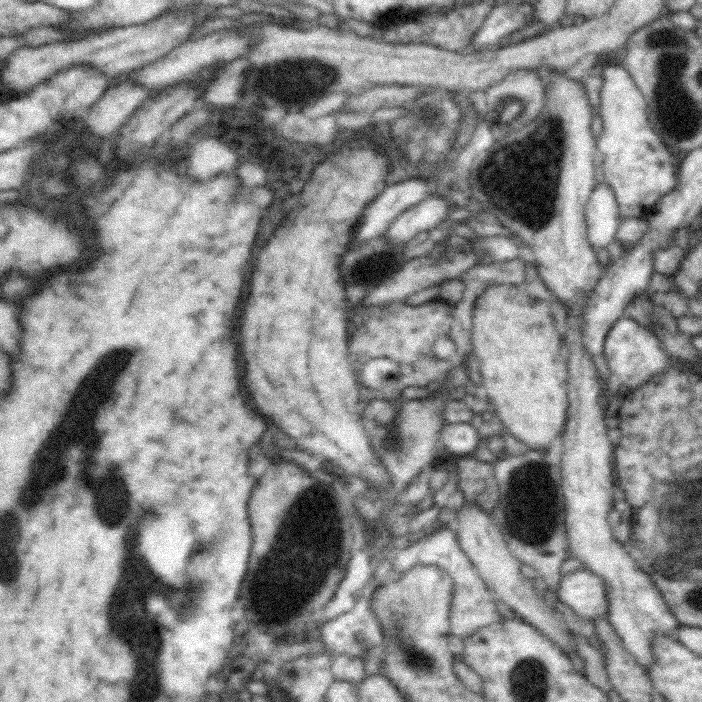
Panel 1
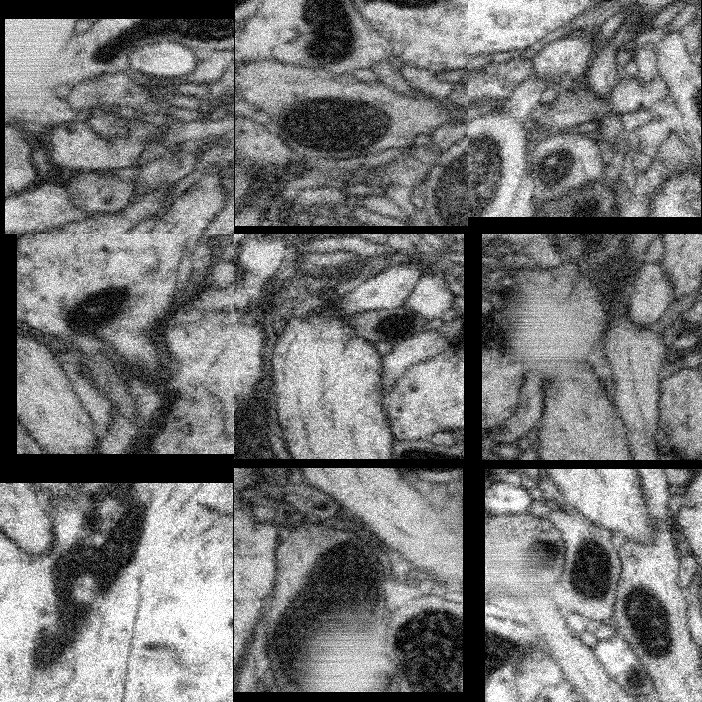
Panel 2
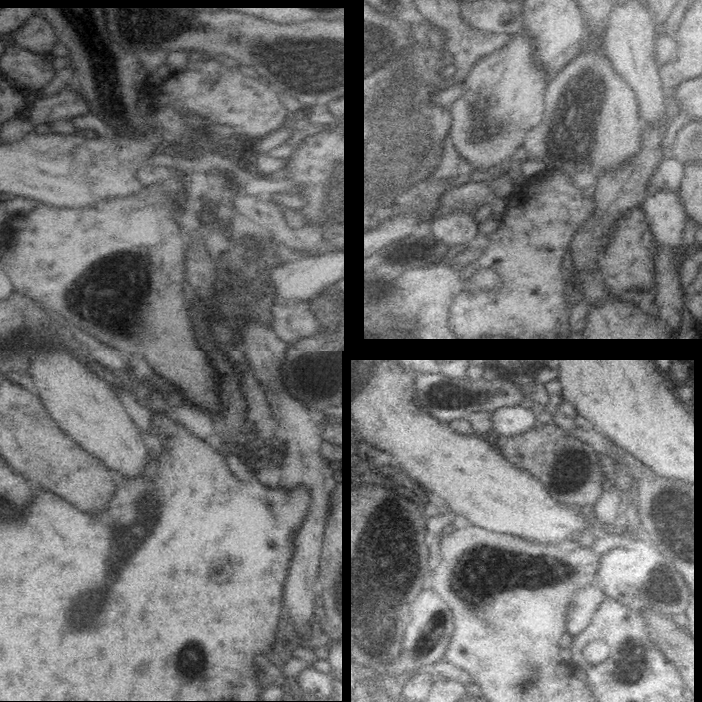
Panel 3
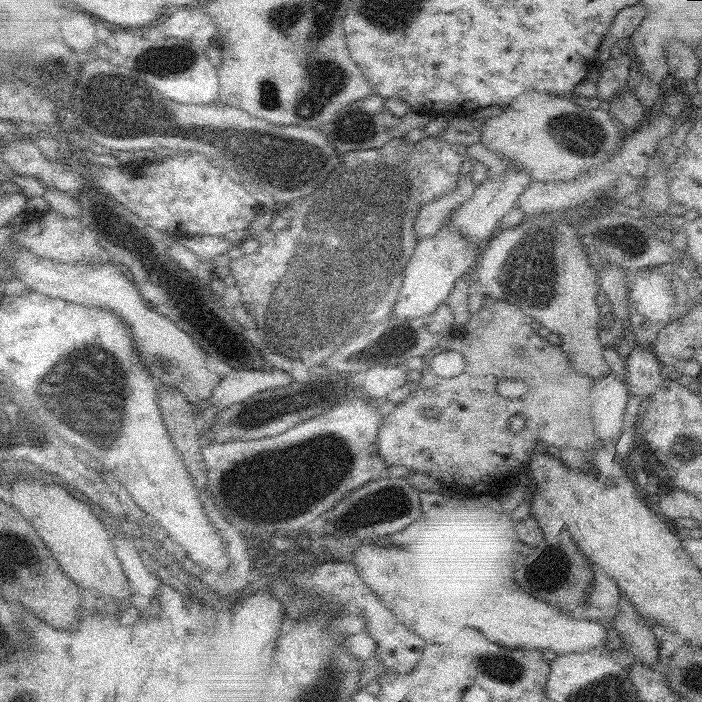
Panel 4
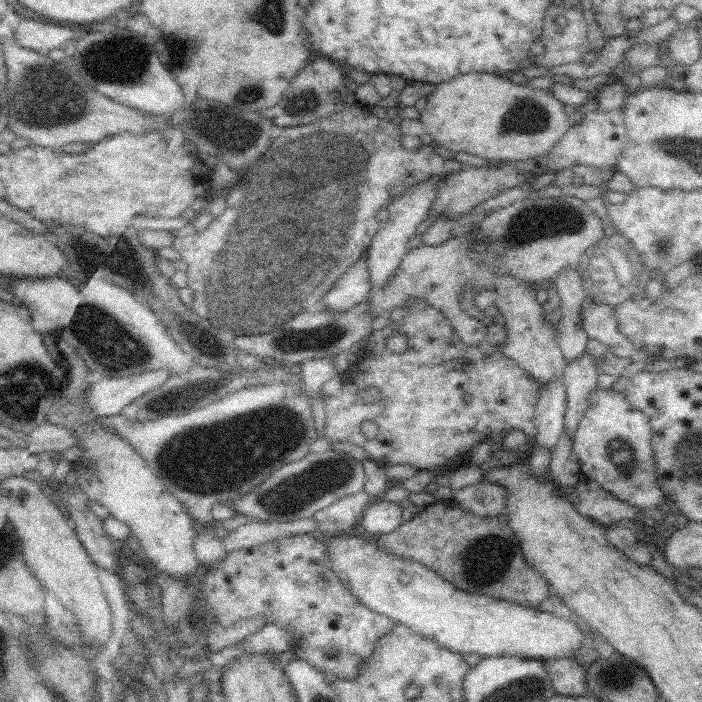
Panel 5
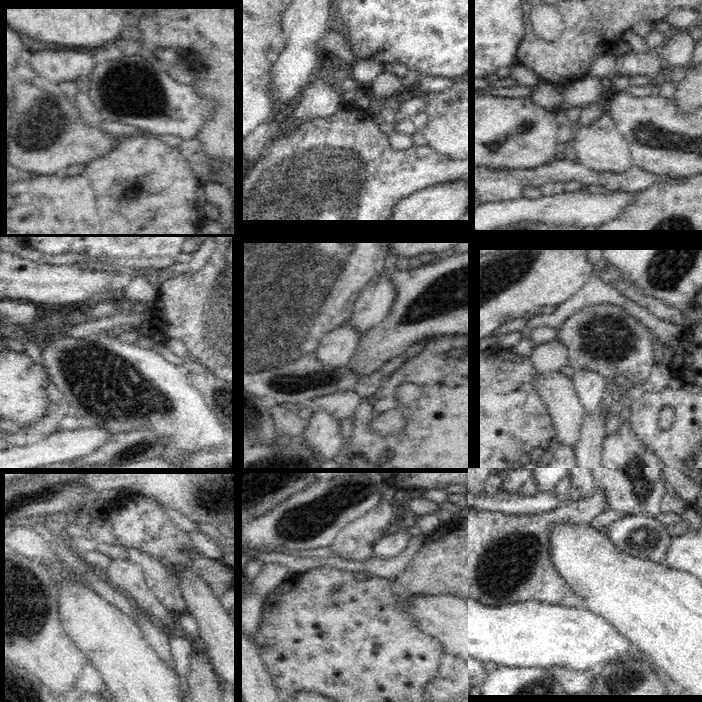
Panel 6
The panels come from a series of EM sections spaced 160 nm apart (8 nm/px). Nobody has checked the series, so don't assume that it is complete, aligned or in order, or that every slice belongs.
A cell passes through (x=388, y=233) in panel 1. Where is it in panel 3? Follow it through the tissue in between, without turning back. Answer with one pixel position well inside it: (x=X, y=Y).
(x=456, y=229)

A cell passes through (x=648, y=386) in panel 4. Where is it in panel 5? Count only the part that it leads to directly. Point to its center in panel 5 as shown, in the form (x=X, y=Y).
(x=580, y=376)

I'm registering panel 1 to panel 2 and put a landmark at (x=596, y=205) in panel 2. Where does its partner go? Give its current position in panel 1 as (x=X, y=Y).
(x=544, y=162)

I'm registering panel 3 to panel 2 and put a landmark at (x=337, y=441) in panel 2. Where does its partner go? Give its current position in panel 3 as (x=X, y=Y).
(x=372, y=381)

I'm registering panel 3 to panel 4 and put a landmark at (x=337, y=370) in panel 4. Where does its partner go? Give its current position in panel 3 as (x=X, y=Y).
(x=390, y=246)

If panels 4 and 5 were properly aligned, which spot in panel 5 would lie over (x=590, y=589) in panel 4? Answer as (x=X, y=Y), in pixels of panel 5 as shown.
(x=525, y=583)

